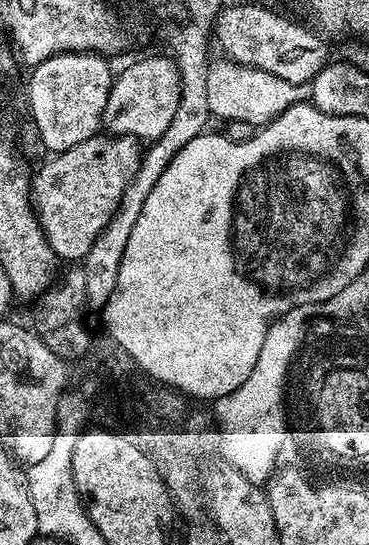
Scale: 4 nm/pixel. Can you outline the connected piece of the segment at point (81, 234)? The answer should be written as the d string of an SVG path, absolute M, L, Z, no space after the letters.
M99 133L80 141L80 145L72 145L72 149L51 154L50 160L39 171L32 175L32 202L38 217L38 224L46 232L48 245L54 250L59 260L81 261L96 241L96 237L113 219L120 205L121 195L128 183L142 164L143 148L128 135L114 135Z

